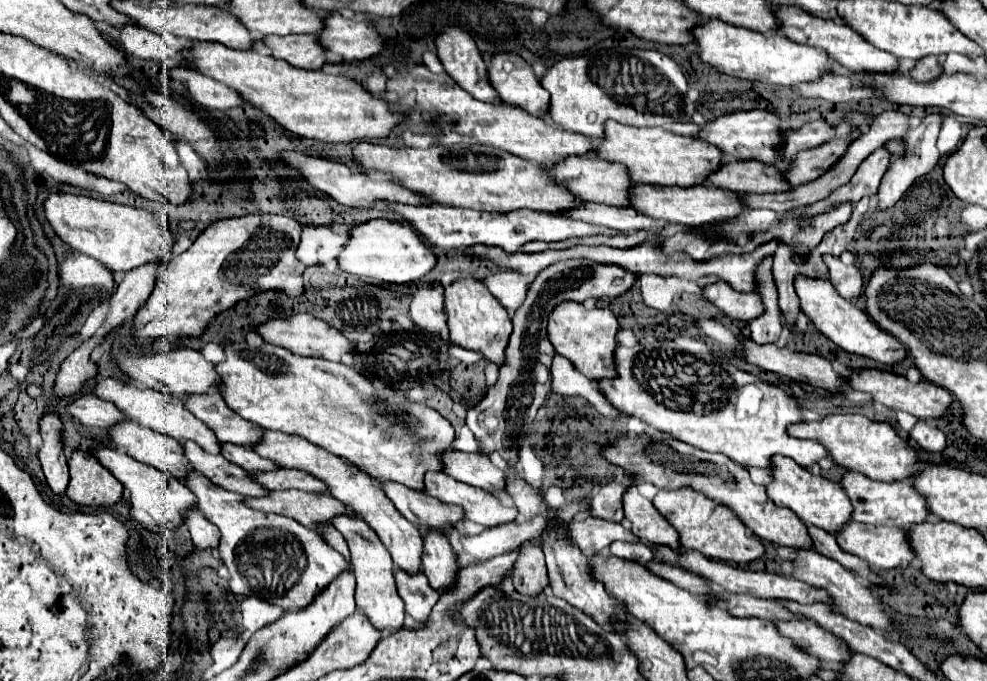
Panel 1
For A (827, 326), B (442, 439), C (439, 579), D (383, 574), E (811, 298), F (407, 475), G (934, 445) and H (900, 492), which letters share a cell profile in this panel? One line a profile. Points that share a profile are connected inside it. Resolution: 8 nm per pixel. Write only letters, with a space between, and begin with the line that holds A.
A E
B F
C
D
G
H

